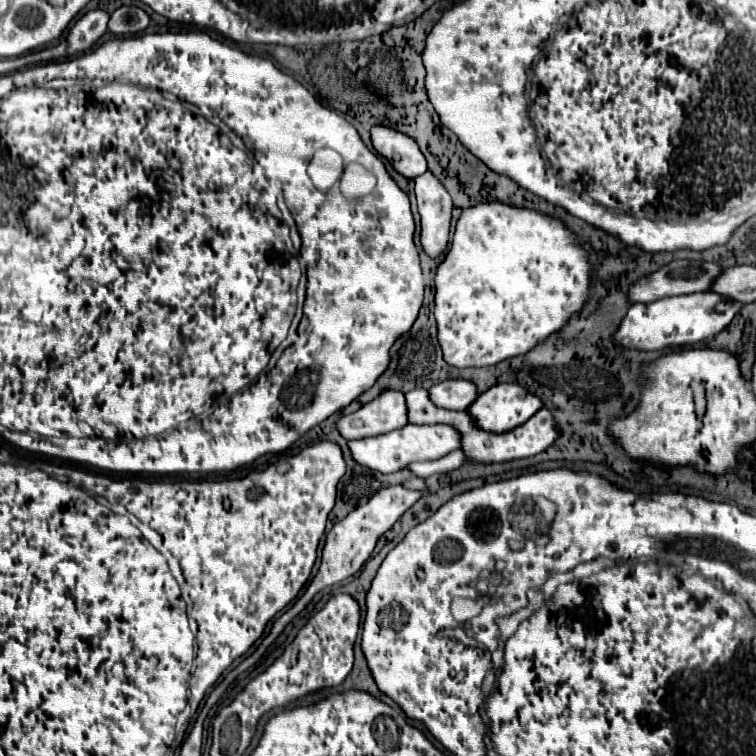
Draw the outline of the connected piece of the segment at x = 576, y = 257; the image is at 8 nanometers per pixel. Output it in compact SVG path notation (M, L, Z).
M479 202L463 210L451 248L435 274L437 338L445 362L455 368L483 368L527 354L585 308L585 302L589 302L591 272L589 252L559 218L503 202Z

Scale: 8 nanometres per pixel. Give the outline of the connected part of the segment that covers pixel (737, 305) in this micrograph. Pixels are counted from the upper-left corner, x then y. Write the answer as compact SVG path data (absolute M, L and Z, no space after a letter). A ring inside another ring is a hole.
M697 292L687 296L671 296L661 298L649 304L633 304L623 318L615 342L625 348L637 350L663 350L669 346L693 346L715 338L729 322L739 314L743 302L729 302L713 292Z

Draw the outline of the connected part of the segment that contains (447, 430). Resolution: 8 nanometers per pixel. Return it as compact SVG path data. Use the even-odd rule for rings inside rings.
M407 424L405 428L393 430L389 434L373 436L373 438L363 438L363 440L351 440L349 450L355 458L355 462L383 472L391 474L401 468L405 468L411 462L423 462L423 460L437 460L453 450L461 448L461 434L457 434L457 428L445 426L445 424Z

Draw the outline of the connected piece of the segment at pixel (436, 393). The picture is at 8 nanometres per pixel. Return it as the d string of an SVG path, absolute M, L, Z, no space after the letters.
M445 380L429 388L433 404L447 410L467 410L479 396L477 386L469 380Z

